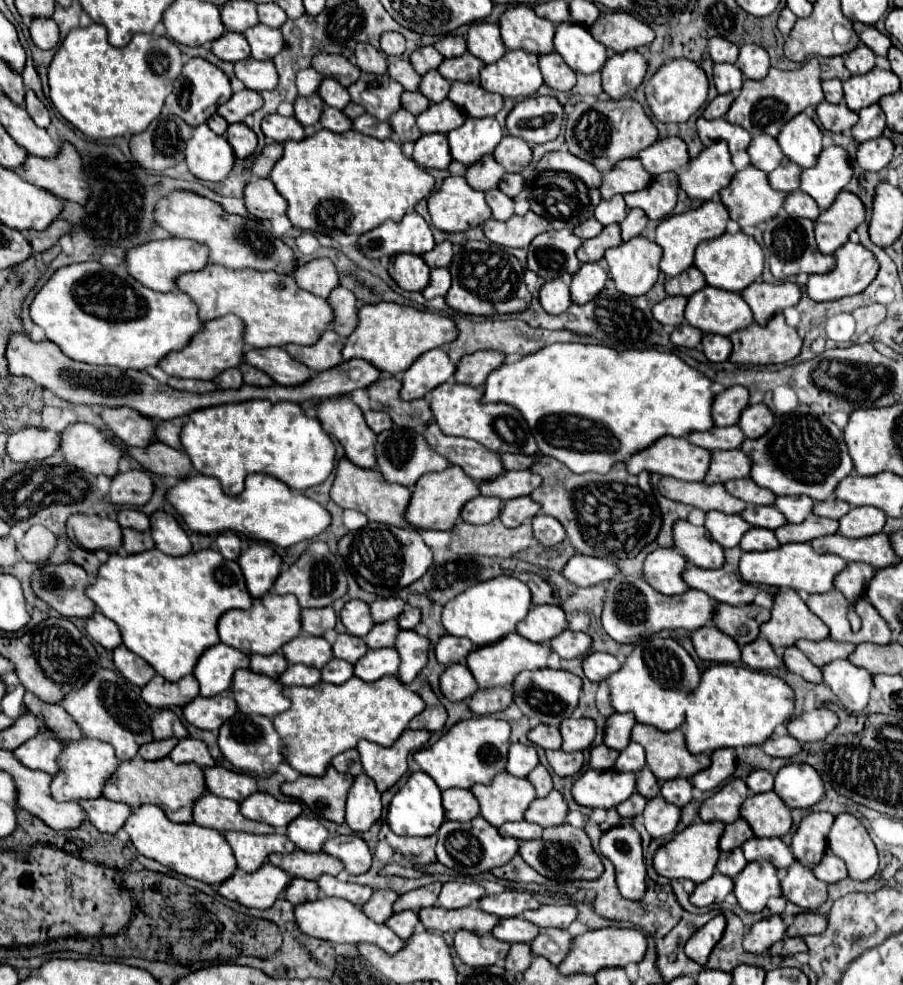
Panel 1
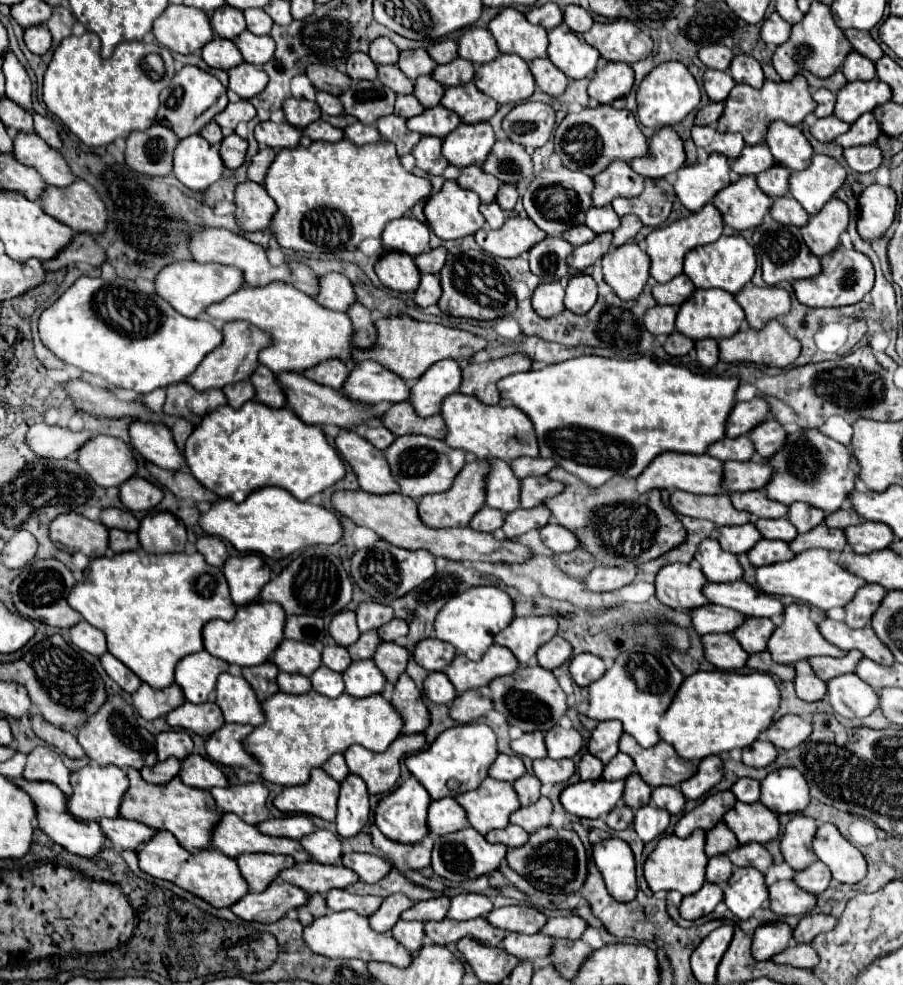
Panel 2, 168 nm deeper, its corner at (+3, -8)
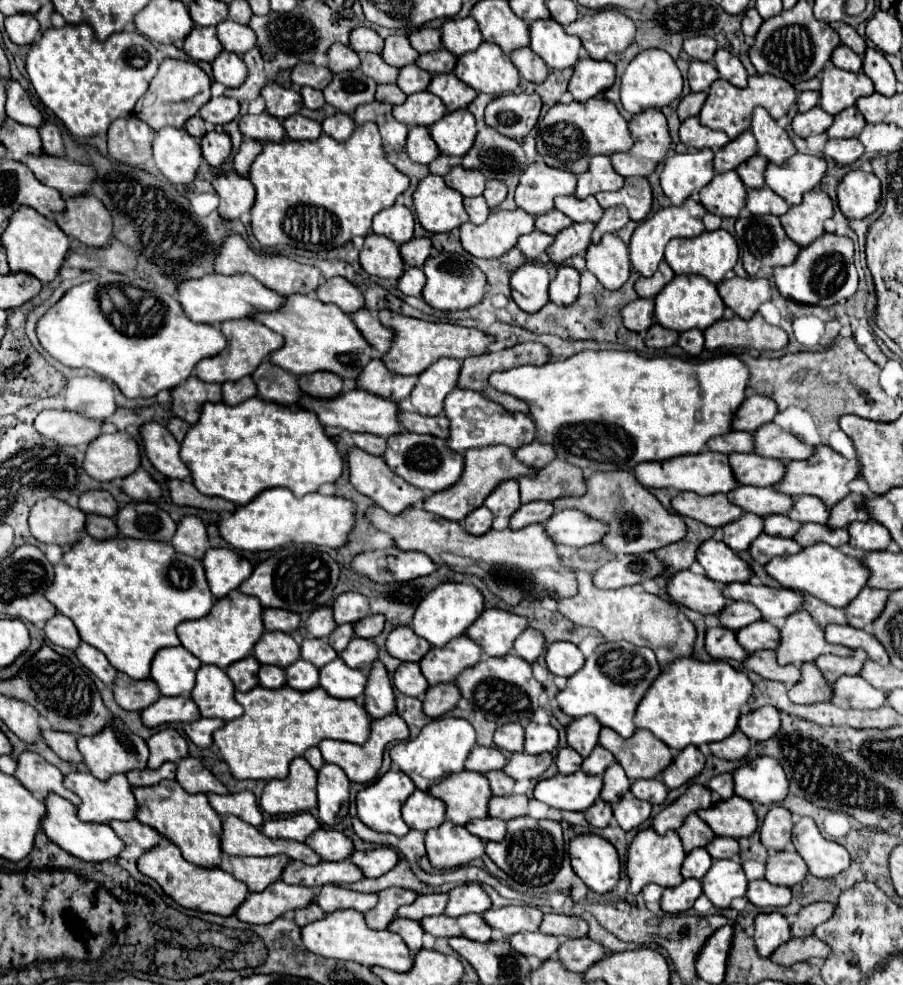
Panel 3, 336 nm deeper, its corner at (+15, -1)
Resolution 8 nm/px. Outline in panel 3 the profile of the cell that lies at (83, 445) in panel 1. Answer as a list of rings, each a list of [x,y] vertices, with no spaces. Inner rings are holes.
[[[100,434],[86,450],[84,470],[98,482],[112,482],[130,476],[140,466],[138,442],[126,434]]]

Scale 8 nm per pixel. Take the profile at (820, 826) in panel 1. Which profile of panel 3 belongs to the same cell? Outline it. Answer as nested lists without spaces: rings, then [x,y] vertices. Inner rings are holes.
[[[774,806],[760,828],[760,838],[762,844],[768,850],[786,850],[790,846],[790,830],[792,830],[792,814],[782,808],[782,806]]]

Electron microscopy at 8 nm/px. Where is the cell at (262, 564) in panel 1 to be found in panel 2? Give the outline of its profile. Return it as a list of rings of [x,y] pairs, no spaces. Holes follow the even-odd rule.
[[[238,555],[224,563],[224,575],[230,585],[230,595],[236,605],[258,601],[264,583],[270,579],[270,569],[260,555]]]

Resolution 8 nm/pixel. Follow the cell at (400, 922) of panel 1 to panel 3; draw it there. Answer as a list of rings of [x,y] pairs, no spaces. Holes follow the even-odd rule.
[[[396,918],[390,926],[388,926],[390,932],[396,932],[404,938],[406,946],[416,954],[418,950],[422,950],[422,936],[424,936],[424,930],[420,926],[420,922],[412,922],[408,918]]]

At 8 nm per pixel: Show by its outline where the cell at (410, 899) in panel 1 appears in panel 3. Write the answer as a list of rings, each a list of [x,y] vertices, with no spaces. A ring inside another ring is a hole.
[[[426,894],[418,896],[414,904],[408,904],[398,910],[398,916],[420,922],[426,916],[440,916],[448,904],[448,894]]]

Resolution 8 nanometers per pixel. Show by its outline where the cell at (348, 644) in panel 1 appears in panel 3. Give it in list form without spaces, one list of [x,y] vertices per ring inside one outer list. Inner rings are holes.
[[[306,638],[300,646],[300,656],[306,662],[312,662],[316,668],[322,668],[328,662],[332,662],[338,654],[324,638]]]

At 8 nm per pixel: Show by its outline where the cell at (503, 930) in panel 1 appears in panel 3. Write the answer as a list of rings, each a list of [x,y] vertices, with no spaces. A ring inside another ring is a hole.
[[[522,932],[510,938],[512,948],[524,956],[538,956],[540,960],[552,958],[560,948],[560,938],[542,934],[542,932]]]

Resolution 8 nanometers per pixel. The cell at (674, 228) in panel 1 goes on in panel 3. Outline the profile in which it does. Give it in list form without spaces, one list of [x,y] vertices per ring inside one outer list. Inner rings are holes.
[[[688,198],[682,206],[666,206],[662,210],[658,210],[656,214],[652,214],[650,218],[646,218],[634,232],[632,232],[632,240],[628,246],[630,252],[630,262],[632,266],[642,274],[642,276],[652,276],[664,256],[664,246],[668,244],[668,240],[678,238],[678,236],[698,236],[704,232],[704,224],[702,224],[702,216],[706,214],[704,206],[692,198]]]

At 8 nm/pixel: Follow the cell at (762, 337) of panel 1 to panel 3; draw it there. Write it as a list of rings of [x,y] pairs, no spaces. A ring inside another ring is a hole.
[[[758,312],[750,318],[744,320],[740,316],[734,316],[730,320],[718,320],[712,326],[708,326],[704,330],[704,340],[706,340],[706,348],[714,350],[720,346],[744,346],[744,348],[756,348],[756,350],[782,350],[788,344],[788,334],[778,328],[778,326],[770,326]]]

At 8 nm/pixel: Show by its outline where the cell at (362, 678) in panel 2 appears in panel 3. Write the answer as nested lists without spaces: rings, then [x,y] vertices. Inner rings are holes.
[[[340,658],[320,668],[318,686],[324,688],[334,698],[356,700],[364,694],[364,684],[366,684],[366,676],[360,670],[352,670],[344,666]]]

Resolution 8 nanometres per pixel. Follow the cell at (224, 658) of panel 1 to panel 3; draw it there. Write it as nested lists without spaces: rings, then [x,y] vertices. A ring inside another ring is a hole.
[[[184,646],[162,648],[156,652],[150,666],[150,678],[154,678],[162,696],[190,694],[194,688],[194,676],[200,668],[200,660]]]

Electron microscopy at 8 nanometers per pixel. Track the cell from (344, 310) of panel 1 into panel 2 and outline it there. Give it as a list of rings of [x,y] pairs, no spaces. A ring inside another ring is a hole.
[[[352,303],[350,309],[346,311],[346,315],[352,321],[354,333],[352,333],[352,345],[366,349],[376,341],[376,329],[374,329],[374,321],[370,317],[370,311],[360,305],[360,303]]]

